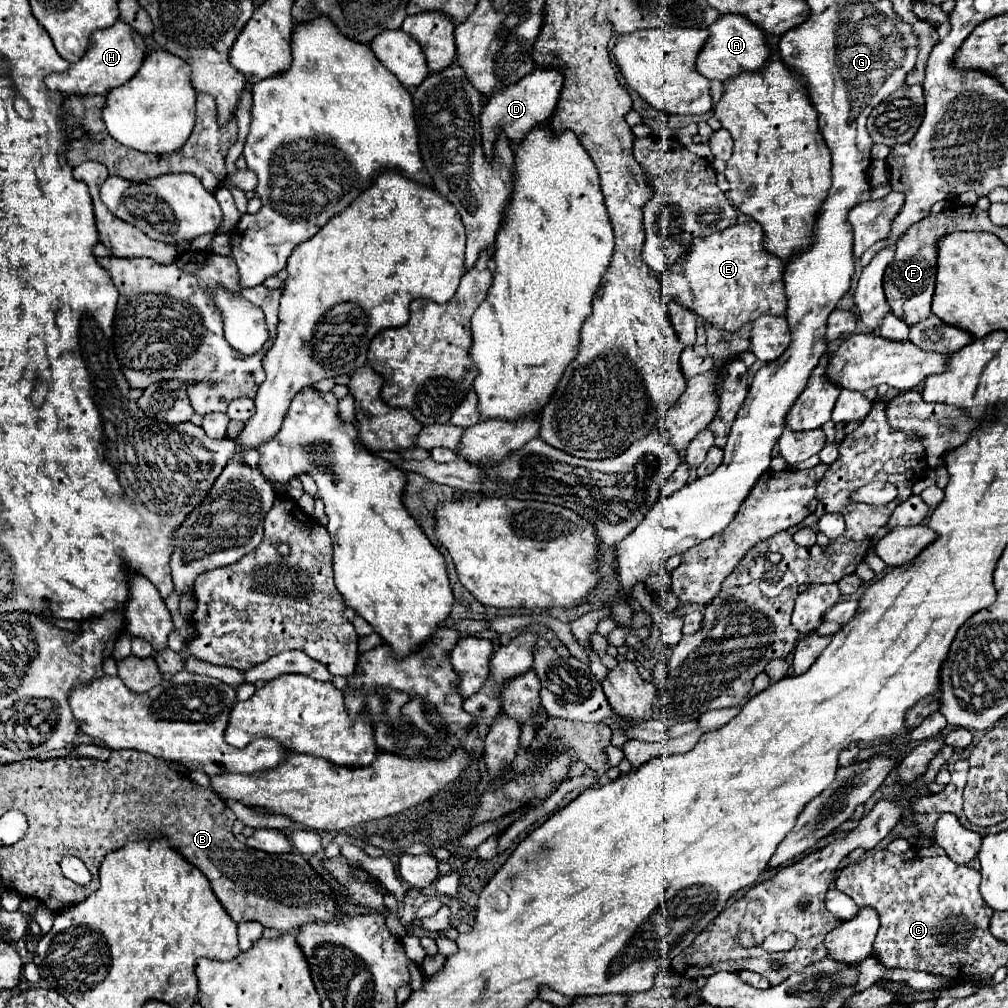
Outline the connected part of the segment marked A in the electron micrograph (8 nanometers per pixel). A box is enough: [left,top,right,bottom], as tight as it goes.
[696,13,770,81]

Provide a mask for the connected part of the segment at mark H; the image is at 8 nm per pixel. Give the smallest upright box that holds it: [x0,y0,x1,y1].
[44,19,146,95]

